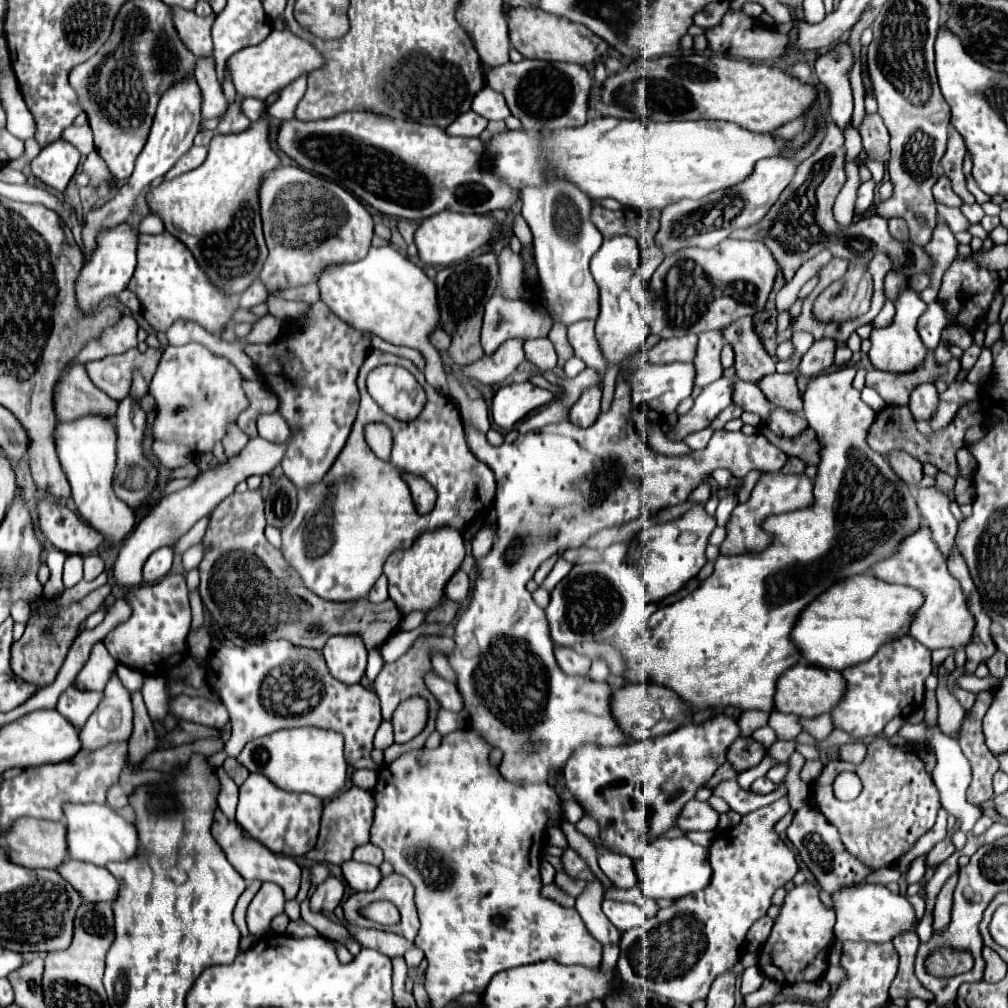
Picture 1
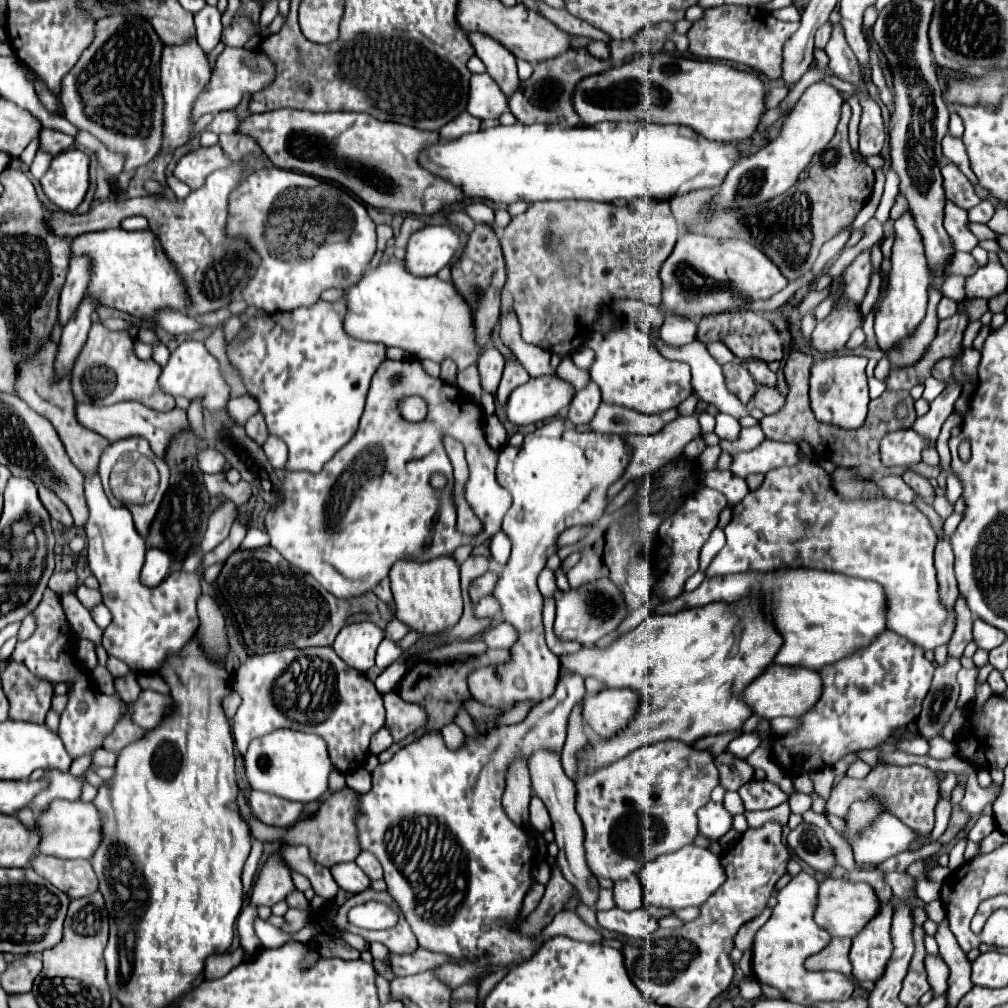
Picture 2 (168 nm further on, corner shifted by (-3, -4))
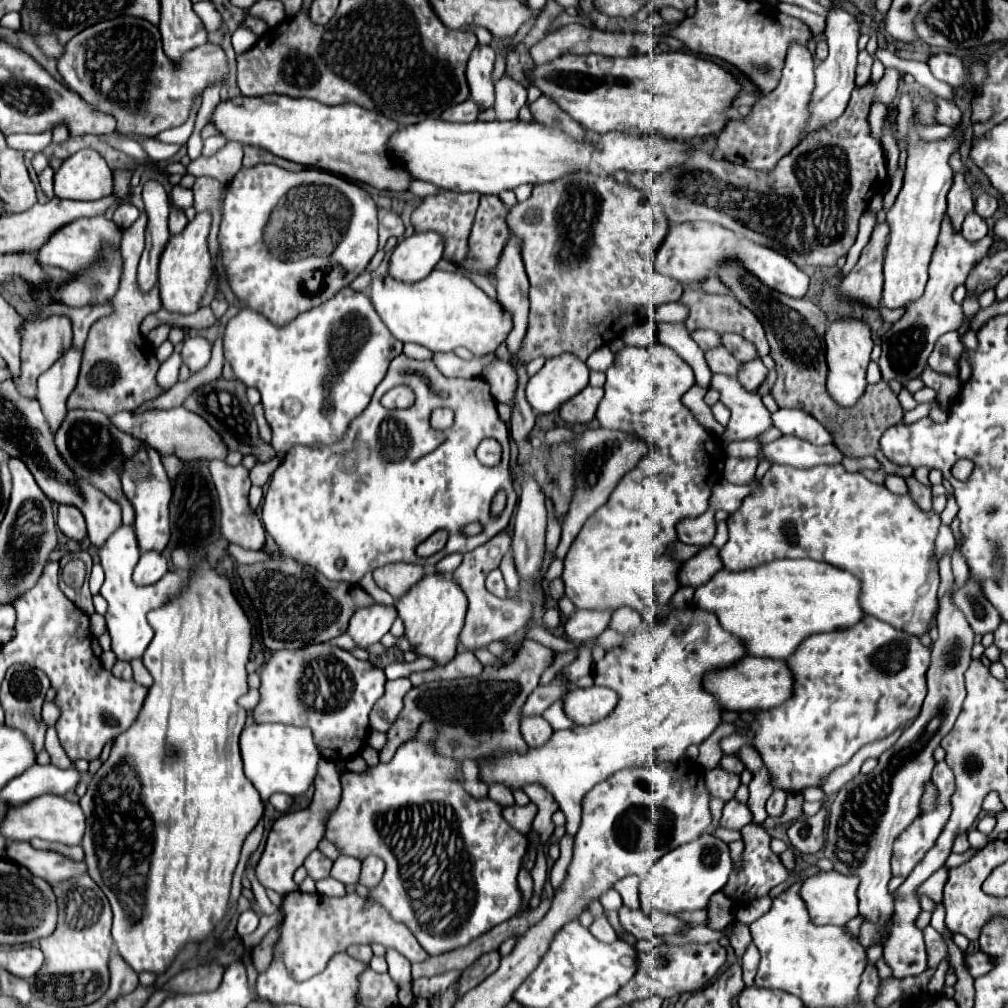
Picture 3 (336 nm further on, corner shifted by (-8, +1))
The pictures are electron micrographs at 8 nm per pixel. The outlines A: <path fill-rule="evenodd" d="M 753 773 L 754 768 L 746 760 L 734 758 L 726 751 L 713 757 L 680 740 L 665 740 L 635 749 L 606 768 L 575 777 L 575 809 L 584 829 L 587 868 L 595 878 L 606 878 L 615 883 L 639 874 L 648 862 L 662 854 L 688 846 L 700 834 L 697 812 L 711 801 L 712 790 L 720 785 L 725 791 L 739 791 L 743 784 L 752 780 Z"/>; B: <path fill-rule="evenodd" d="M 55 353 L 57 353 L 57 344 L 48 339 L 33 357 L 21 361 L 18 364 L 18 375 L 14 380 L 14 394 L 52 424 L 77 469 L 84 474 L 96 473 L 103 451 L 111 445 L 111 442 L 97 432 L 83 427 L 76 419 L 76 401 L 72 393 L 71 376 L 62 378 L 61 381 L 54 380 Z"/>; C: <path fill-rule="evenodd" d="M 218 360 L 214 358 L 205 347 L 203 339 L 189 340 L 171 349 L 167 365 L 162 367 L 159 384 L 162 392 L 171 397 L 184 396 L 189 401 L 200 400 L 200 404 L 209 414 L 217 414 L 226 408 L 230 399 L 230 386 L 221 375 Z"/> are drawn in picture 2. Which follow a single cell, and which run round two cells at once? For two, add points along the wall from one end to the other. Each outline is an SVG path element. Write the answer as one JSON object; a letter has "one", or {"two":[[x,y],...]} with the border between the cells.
{"A":{"two":[[714,757],[713,762],[718,771],[719,784]]},"B":"one","C":"one"}

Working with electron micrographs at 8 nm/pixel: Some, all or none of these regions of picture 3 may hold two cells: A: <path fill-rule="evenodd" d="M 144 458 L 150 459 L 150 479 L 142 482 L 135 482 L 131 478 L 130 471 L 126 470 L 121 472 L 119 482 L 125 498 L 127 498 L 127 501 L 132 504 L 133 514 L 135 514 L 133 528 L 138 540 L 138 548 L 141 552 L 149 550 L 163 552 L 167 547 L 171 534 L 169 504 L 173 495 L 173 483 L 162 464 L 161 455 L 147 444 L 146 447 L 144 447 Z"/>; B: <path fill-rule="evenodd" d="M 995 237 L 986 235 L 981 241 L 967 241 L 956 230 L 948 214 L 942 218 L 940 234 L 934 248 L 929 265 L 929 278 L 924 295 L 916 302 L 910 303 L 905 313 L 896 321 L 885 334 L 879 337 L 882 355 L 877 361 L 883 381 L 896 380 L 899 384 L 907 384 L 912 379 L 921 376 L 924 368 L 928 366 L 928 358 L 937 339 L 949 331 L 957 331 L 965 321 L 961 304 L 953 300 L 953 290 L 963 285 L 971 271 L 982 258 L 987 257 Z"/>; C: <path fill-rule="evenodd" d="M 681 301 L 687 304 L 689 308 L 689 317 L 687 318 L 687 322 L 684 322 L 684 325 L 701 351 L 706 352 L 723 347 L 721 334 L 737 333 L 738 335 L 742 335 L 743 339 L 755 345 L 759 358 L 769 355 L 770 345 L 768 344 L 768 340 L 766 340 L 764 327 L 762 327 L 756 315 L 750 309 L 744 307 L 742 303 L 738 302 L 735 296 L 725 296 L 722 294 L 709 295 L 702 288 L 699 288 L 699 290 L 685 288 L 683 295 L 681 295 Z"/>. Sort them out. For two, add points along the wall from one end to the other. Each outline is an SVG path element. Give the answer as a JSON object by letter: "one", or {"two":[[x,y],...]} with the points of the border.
{"A":"one","B":"one","C":{"two":[[690,332],[697,329],[711,329],[720,334]]}}

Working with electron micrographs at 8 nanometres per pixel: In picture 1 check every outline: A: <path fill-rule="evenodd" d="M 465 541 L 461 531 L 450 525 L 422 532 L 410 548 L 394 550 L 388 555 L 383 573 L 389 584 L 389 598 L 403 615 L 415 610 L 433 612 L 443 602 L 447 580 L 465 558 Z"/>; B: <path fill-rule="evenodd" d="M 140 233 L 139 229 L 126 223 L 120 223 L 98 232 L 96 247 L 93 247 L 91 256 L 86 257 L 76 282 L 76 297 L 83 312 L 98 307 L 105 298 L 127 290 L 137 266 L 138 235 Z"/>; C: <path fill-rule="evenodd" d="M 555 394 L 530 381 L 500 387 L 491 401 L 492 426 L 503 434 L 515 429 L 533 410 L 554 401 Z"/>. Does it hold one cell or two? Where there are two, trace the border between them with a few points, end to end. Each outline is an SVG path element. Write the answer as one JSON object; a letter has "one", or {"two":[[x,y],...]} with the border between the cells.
{"A":"one","B":"one","C":"one"}

